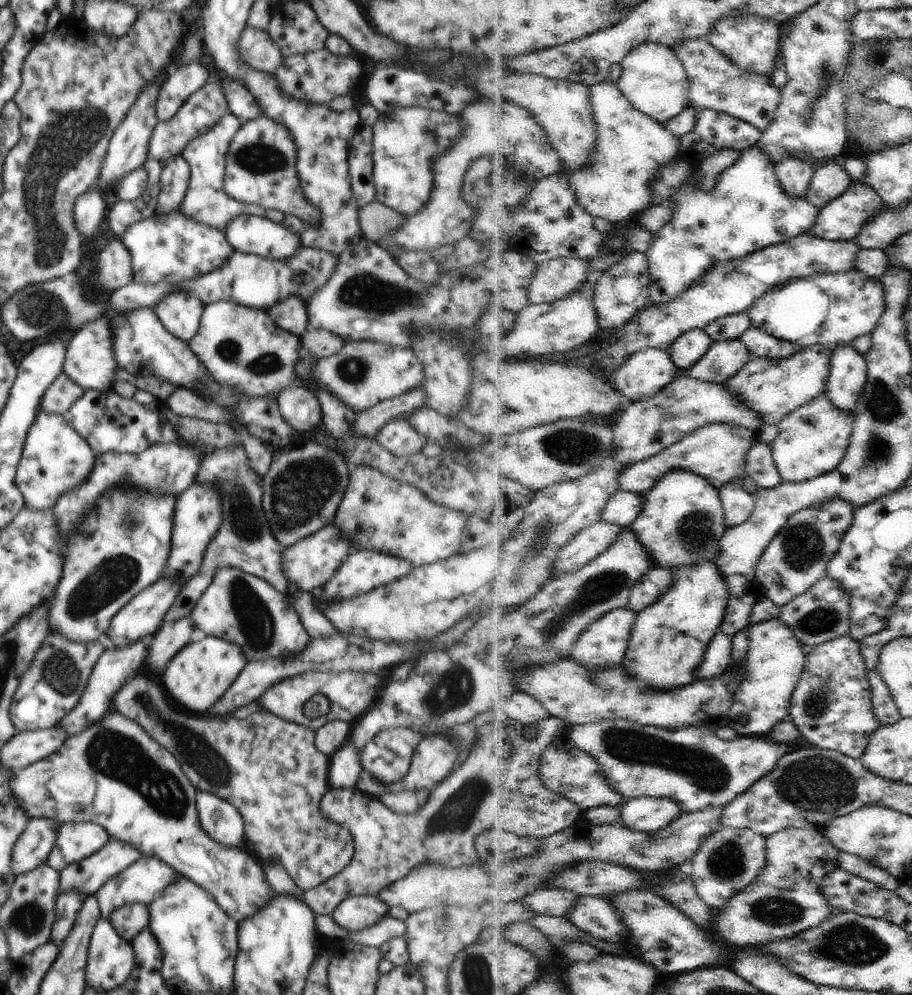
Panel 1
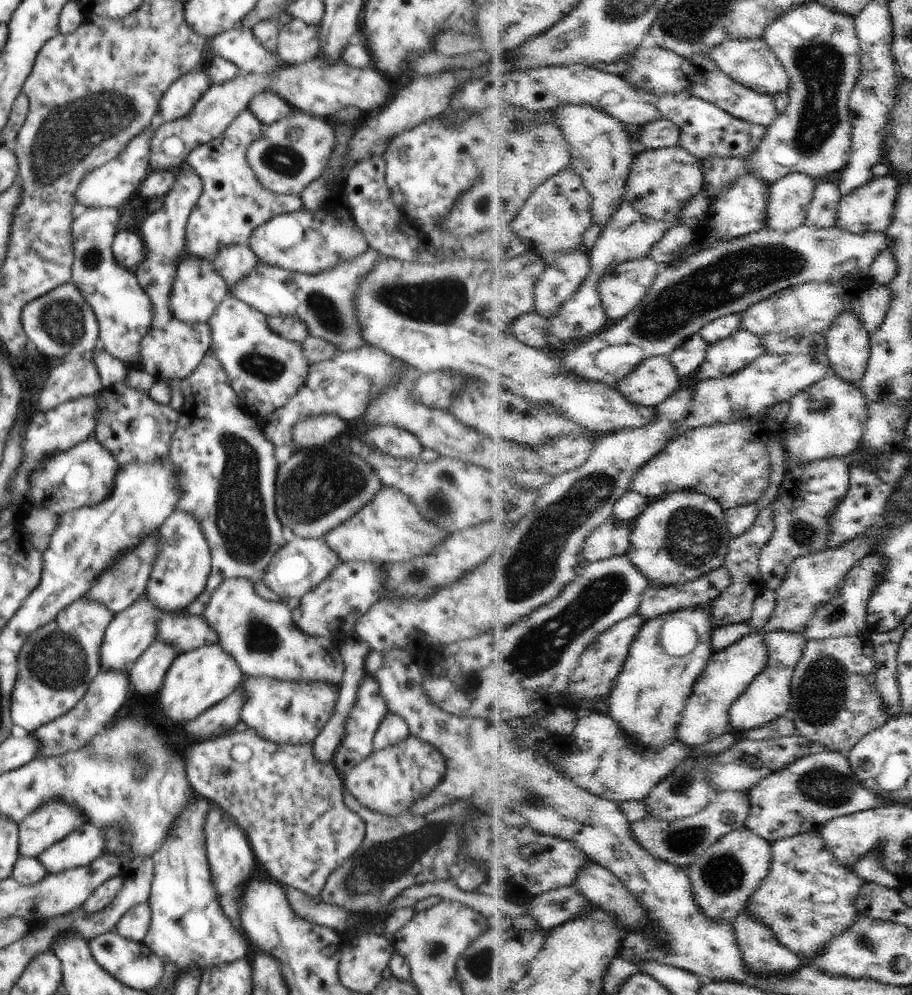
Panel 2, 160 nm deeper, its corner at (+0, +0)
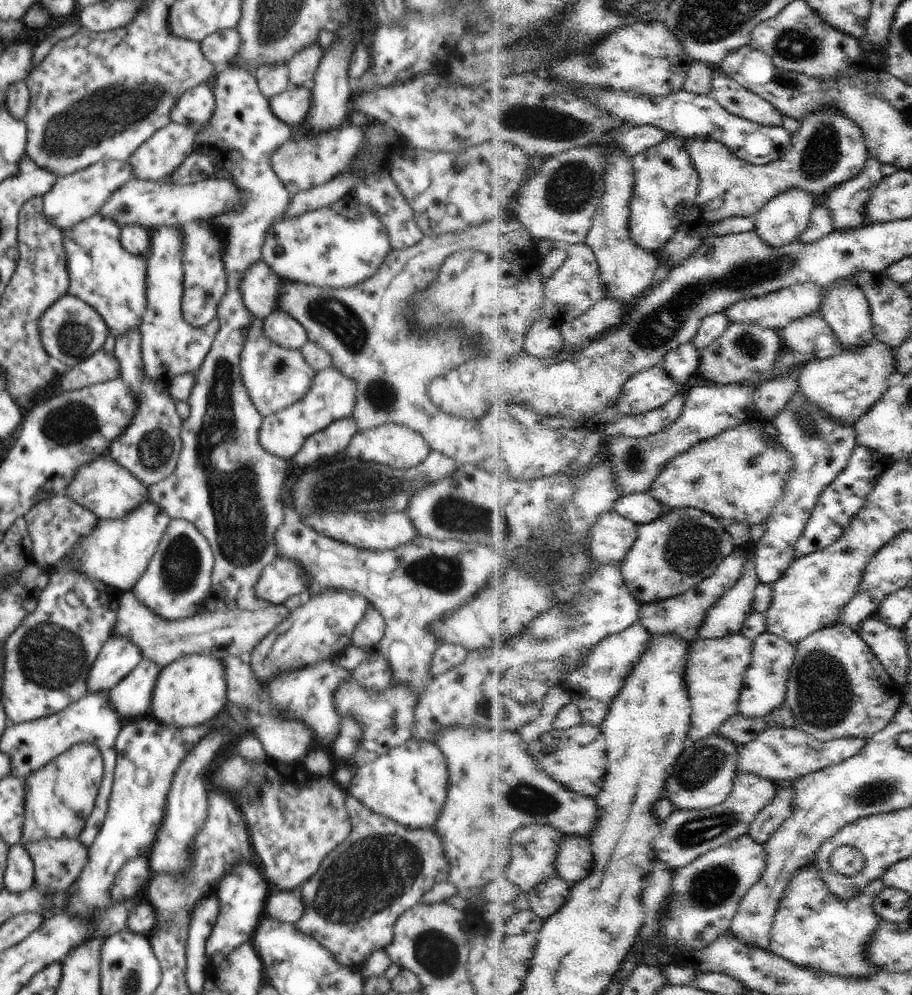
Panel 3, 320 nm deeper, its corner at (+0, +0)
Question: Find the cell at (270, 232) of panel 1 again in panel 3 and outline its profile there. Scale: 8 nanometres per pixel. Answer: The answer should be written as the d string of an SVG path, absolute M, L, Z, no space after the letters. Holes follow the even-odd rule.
M350 193L327 207L315 208L300 216L274 222L265 234L261 260L286 282L339 289L353 287L368 280L392 250L386 225L370 205L356 200Z

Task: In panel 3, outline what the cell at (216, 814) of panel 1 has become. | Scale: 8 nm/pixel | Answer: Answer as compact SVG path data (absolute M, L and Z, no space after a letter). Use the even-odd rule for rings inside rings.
M250 861L240 862L220 884L218 888L218 898L220 898L220 914L212 927L212 932L205 944L205 957L208 970L213 970L220 963L227 960L227 956L244 944L246 940L252 938L260 916L264 912L264 900L266 900L266 882L260 874L258 868L254 868Z

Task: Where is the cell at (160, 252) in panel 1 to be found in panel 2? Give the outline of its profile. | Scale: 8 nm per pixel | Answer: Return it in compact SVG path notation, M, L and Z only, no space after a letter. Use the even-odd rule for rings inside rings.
M226 245L219 249L216 257L208 257L213 267L220 272L229 287L239 283L260 263L248 245Z

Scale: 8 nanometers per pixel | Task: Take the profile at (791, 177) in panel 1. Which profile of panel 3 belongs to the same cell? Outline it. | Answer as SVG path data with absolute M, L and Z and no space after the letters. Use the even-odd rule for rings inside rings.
M794 189L777 196L756 216L757 231L773 247L782 248L800 241L811 226L816 202L812 193Z

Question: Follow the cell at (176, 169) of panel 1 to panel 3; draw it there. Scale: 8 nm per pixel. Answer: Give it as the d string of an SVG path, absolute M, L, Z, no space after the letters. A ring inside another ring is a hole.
M161 226L158 230L154 230L151 234L151 249L146 257L147 259L147 303L146 308L138 326L141 336L141 363L143 373L153 383L162 385L168 390L170 380L175 379L184 373L193 372L202 366L204 359L212 343L214 342L216 333L220 328L219 320L216 318L211 320L207 328L196 328L190 326L184 319L181 313L181 300L183 295L183 254L182 241L179 226Z

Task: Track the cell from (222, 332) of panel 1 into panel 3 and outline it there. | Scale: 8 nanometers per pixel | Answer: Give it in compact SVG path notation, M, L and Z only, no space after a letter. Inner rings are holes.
M254 316L252 320L251 326L245 333L246 340L238 366L241 368L241 379L254 406L265 417L283 411L287 406L298 402L312 386L316 371L301 356L301 351L274 344L264 336L263 322Z

